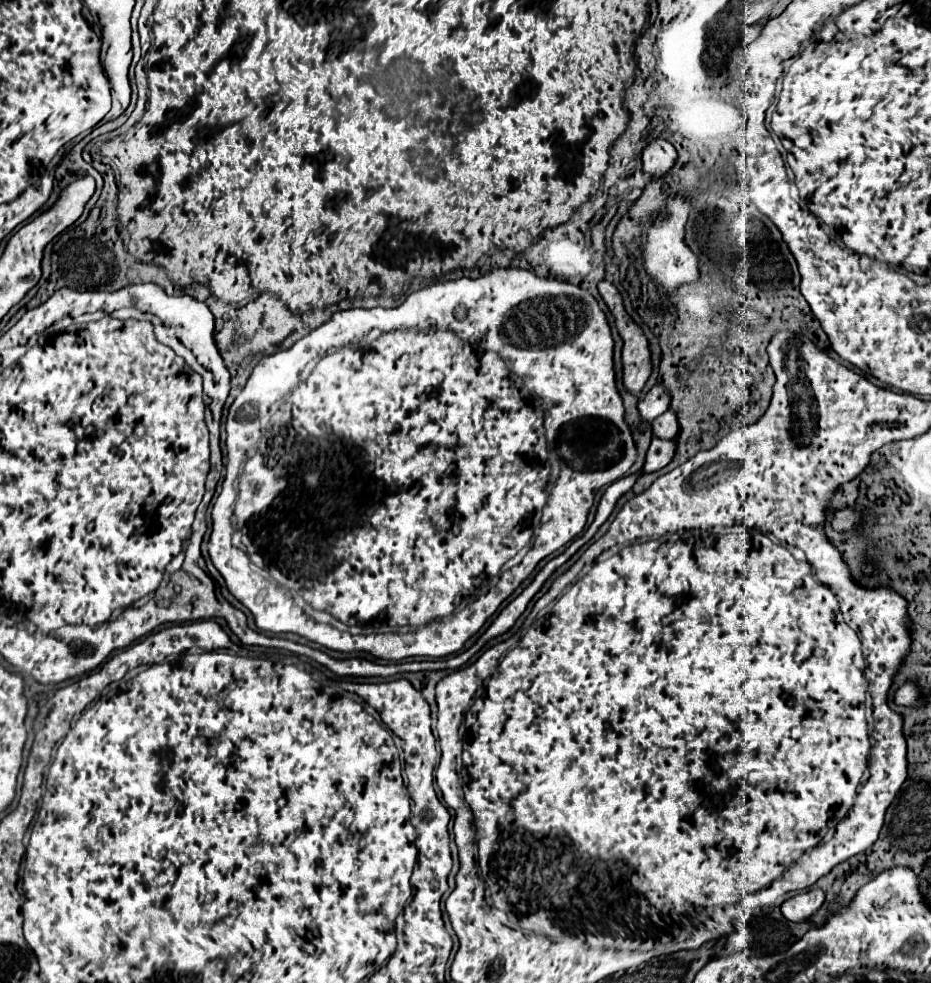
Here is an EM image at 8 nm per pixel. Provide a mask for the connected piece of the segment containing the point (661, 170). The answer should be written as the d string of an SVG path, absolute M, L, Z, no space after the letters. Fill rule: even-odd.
M663 136L649 138L647 146L643 148L643 172L651 174L653 178L659 178L675 164L675 158L677 152L669 140L665 140Z

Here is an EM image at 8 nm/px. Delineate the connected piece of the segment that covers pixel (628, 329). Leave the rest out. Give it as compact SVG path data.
M601 280L597 284L599 294L615 318L615 328L623 340L623 386L631 394L639 394L651 374L651 358L647 338L641 328L627 316L617 288Z

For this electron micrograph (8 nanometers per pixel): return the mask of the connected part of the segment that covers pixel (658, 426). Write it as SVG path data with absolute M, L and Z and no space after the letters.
M667 410L657 420L653 420L653 436L655 438L675 438L679 432L679 424L673 410Z

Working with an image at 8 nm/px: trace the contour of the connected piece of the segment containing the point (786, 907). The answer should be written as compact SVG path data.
M809 890L809 892L797 894L789 900L785 900L781 904L781 912L791 922L805 922L811 914L815 914L819 910L823 900L825 900L825 894L821 890Z

